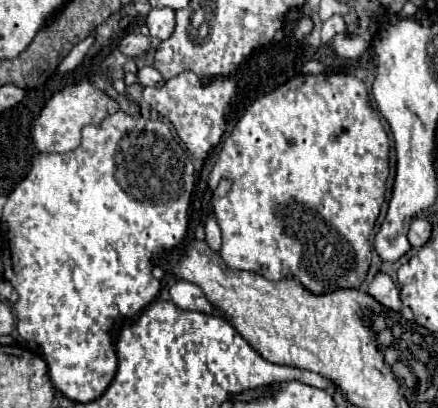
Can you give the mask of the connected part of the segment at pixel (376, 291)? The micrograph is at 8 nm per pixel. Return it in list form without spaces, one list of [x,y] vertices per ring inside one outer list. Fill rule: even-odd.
[[[377,273],[377,277],[371,281],[369,295],[391,311],[401,311],[403,309],[403,305],[399,301],[399,289],[391,281],[391,277],[385,275],[385,273]]]

